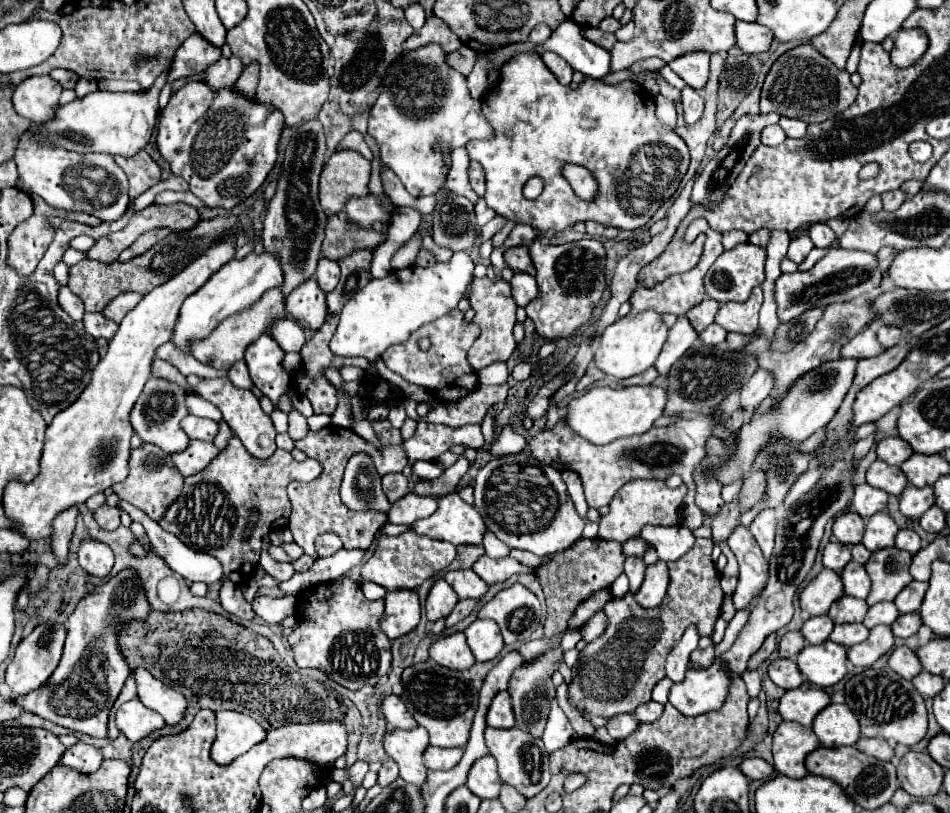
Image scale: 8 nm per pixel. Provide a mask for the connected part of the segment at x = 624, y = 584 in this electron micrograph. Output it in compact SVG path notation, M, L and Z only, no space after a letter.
M622 573L611 586L611 592L613 598L621 598L629 591L629 582L627 576Z

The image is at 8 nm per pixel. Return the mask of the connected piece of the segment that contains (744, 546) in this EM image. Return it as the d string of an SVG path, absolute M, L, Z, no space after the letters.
M738 524L726 542L740 564L738 588L732 596L734 606L740 610L752 600L756 592L760 592L766 586L768 564L762 556L762 550L758 548L758 542L754 540L754 536L750 536L748 526Z

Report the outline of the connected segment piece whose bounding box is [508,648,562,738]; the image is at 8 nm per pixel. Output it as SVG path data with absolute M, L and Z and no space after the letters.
M550 650L544 656L524 664L522 668L518 668L518 672L514 672L514 676L510 678L510 698L512 698L512 706L514 706L514 716L516 716L516 726L522 728L524 732L532 734L534 738L540 738L548 720L548 712L550 712L550 700L556 696L556 686L552 684L550 676L556 672L556 664L562 660L562 650Z

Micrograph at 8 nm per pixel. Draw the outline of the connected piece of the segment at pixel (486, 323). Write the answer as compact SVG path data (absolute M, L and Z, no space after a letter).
M488 276L484 278L474 278L470 284L470 294L468 300L476 312L474 316L474 324L480 328L480 336L478 340L472 344L472 348L468 350L468 362L474 370L480 370L484 366L488 366L494 360L508 360L510 354L516 348L516 340L512 336L512 328L516 324L516 304L514 298L510 294L510 284L502 278L490 280Z

